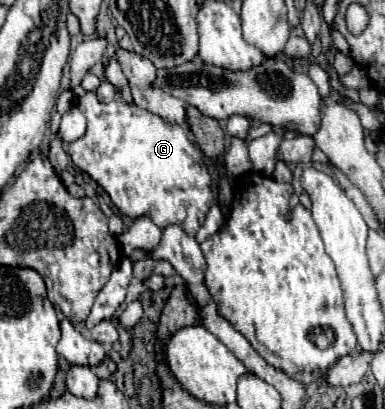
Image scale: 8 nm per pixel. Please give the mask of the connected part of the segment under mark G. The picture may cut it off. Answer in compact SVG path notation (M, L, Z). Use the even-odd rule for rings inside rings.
M116 90L114 102L108 104L101 103L95 93L86 92L79 98L78 106L88 120L88 128L86 134L80 140L72 142L68 148L72 162L88 172L110 194L112 202L122 214L130 218L148 214L158 228L164 228L168 224L182 224L186 234L194 236L204 222L206 212L210 210L214 196L210 192L210 174L206 166L200 166L202 152L188 140L188 132L182 126L136 106L134 102L124 104L120 90Z

